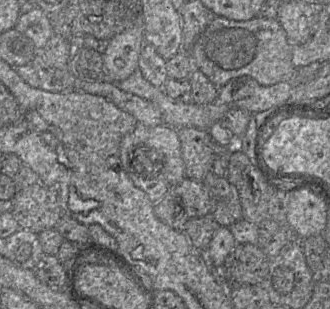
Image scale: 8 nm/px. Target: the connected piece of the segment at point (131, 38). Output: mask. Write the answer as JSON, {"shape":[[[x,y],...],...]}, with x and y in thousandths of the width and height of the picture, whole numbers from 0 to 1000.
{"shape":[[[409,84],[330,129],[321,165],[309,175],[321,262],[345,269],[373,262],[421,217],[433,136],[433,84]]]}

